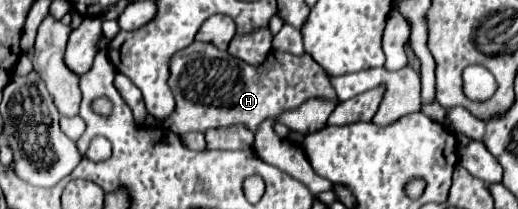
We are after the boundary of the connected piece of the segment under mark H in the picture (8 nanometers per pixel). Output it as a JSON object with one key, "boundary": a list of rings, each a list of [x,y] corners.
{"boundary":[[[193,42],[189,48],[173,56],[169,86],[173,88],[177,108],[173,116],[165,120],[165,128],[177,134],[207,132],[211,128],[229,128],[239,124],[257,132],[263,120],[277,118],[287,110],[297,110],[311,98],[337,100],[329,76],[309,54],[295,56],[271,50],[265,64],[251,66],[209,42]]]}

